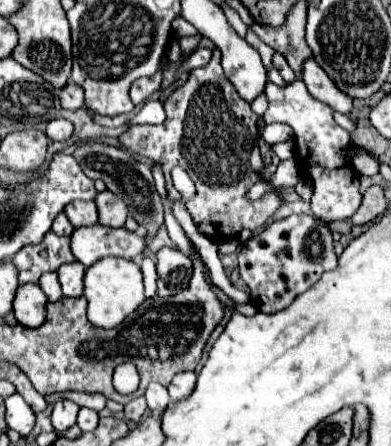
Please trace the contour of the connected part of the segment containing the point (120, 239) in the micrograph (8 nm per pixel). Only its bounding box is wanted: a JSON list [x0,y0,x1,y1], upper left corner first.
[72,223,146,265]

